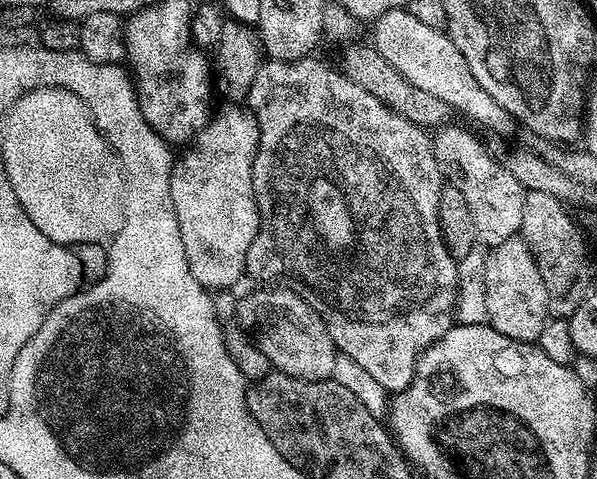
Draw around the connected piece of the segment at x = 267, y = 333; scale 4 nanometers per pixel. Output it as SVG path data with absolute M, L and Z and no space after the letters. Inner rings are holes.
M256 287L253 293L248 293L240 302L235 302L234 308L240 325L250 334L252 342L259 347L262 355L266 355L269 366L275 372L311 381L326 381L331 378L338 356L336 344L334 339L330 339L326 323L322 323L320 316L297 293L279 287Z

